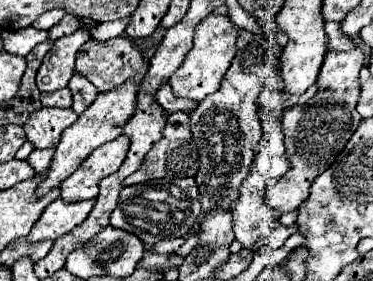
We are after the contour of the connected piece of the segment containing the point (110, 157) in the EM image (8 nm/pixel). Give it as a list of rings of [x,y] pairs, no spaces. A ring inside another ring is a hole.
[[[123,134],[115,138],[109,144],[99,146],[89,154],[89,158],[83,160],[83,164],[61,184],[61,198],[65,202],[81,202],[97,198],[99,182],[117,172],[123,164],[127,150],[129,150],[129,138]]]

